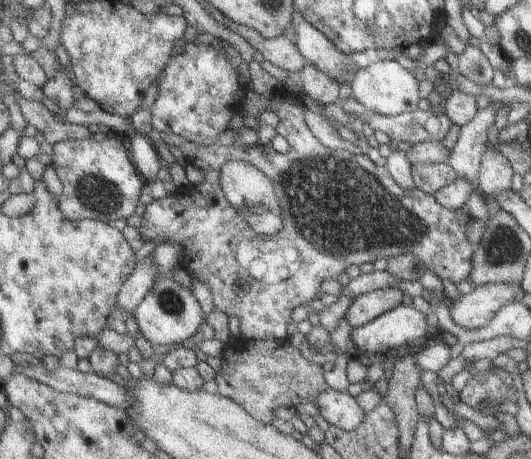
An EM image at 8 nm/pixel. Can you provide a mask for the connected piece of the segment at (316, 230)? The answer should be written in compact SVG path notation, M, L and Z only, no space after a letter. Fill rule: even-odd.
M251 88L240 113L245 118L258 118L265 111L275 112L280 120L276 130L290 144L287 154L277 152L270 144L243 146L237 141L207 149L203 144L197 144L185 136L163 133L162 136L169 146L181 149L189 164L205 169L206 178L202 184L195 186L195 190L187 194L155 199L148 206L144 215L145 222L139 231L144 241L165 238L168 242L184 247L187 268L191 275L209 284L214 295L215 308L241 321L239 337L253 340L288 340L289 324L294 322L293 310L316 300L325 280L337 280L338 276L346 273L351 266L363 266L380 259L391 260L412 253L419 256L441 280L451 280L455 284L467 280L473 268L473 247L467 239L458 210L442 206L436 195L428 194L418 187L402 186L387 166L375 164L367 155L353 154L348 150L333 150L325 146L307 126L307 107L293 102L287 93L279 101L274 100L275 97L276 95L262 96ZM241 161L257 166L273 180L285 220L285 228L279 234L263 236L257 233L246 221L247 216L243 212L237 212L231 202L227 201L227 194L221 186L219 176L223 172L223 166L229 162Z

